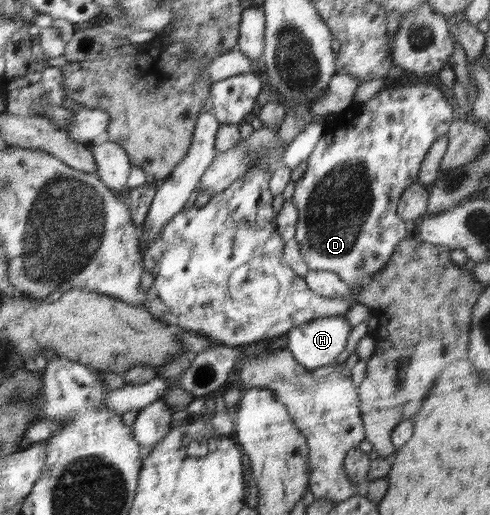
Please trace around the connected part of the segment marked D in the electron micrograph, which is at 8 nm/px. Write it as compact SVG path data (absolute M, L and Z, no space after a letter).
M429 80L425 83L420 82L418 84L413 83L410 86L403 86L394 89L382 89L375 96L366 102L354 102L350 105L351 109L343 111L337 120L326 122L326 129L324 129L324 135L322 139L318 141L318 145L314 147L314 151L310 153L310 157L306 159L308 162L308 169L304 175L296 182L293 197L290 199L296 209L298 210L298 225L296 227L295 240L300 246L302 257L306 262L309 270L322 270L334 272L344 283L348 285L358 284L358 282L364 282L364 278L368 276L374 277L390 259L390 256L396 251L396 245L406 237L412 235L411 227L405 221L398 216L398 201L404 189L410 187L412 183L418 182L418 174L422 167L422 160L426 157L428 149L432 147L432 143L440 137L446 136L450 125L456 120L452 107L446 100L440 90L440 84L438 80Z

